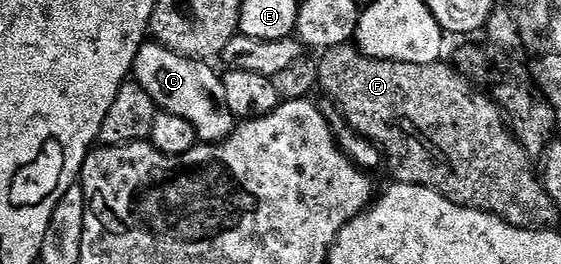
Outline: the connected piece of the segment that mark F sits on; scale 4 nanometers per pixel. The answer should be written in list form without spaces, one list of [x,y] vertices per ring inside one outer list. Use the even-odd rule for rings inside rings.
[[[354,44],[337,46],[326,50],[322,54],[319,61],[319,89],[322,92],[327,92],[337,104],[343,108],[343,113],[347,116],[347,121],[360,133],[363,137],[368,137],[371,141],[376,141],[381,148],[387,152],[387,161],[391,164],[391,173],[396,182],[405,185],[424,185],[430,189],[438,189],[444,197],[455,201],[459,205],[467,205],[471,209],[484,209],[486,213],[495,213],[499,217],[504,217],[505,220],[518,226],[519,229],[536,228],[535,221],[535,185],[537,189],[537,181],[531,177],[487,177],[490,173],[499,173],[502,169],[507,169],[511,165],[511,149],[516,148],[514,137],[511,136],[511,130],[505,124],[503,110],[495,104],[490,96],[487,97],[479,89],[474,89],[468,78],[454,64],[448,63],[443,65],[442,60],[434,61],[433,63],[401,63],[400,61],[386,61],[385,59],[375,59],[369,55],[360,52]],[[475,113],[484,113],[491,122],[488,125],[482,125],[481,122],[475,121]]]

